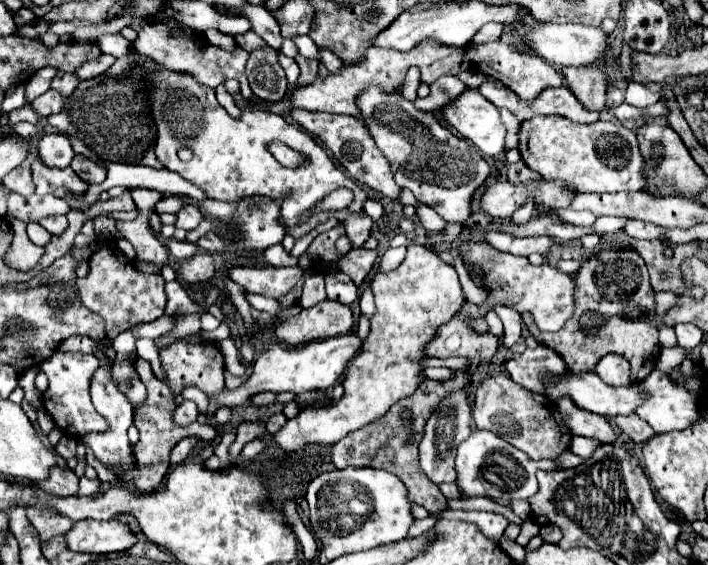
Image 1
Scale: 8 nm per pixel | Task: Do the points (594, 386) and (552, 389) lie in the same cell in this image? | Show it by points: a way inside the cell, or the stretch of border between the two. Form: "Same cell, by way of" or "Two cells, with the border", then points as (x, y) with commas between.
Same cell, by way of (573, 386)

